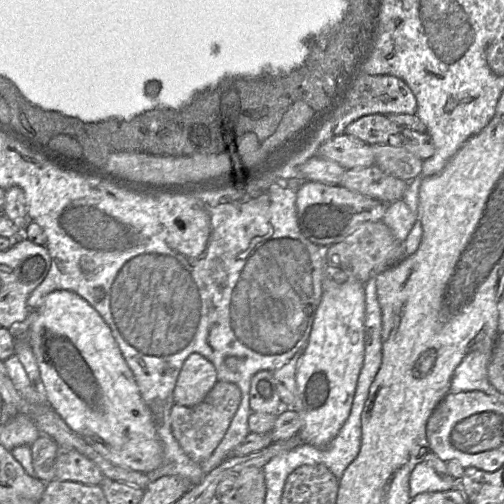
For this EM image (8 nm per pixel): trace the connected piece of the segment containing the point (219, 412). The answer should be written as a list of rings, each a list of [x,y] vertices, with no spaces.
[[[218,381],[198,405],[185,407],[174,403],[171,409],[172,433],[183,451],[193,461],[201,465],[215,451],[227,432],[240,401],[240,390],[235,384]]]

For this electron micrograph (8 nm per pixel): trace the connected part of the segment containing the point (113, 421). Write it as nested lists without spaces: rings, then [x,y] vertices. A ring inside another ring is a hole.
[[[56,290],[31,314],[28,328],[29,343],[40,369],[41,387],[48,404],[65,423],[112,464],[143,473],[157,469],[163,461],[163,446],[151,410],[141,396],[109,325],[97,310],[74,292]]]

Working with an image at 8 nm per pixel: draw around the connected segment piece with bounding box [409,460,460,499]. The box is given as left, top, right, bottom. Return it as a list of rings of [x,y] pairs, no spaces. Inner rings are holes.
[[[425,460],[413,469],[409,478],[409,495],[412,498],[423,492],[447,491],[460,485],[450,474],[440,476]]]

